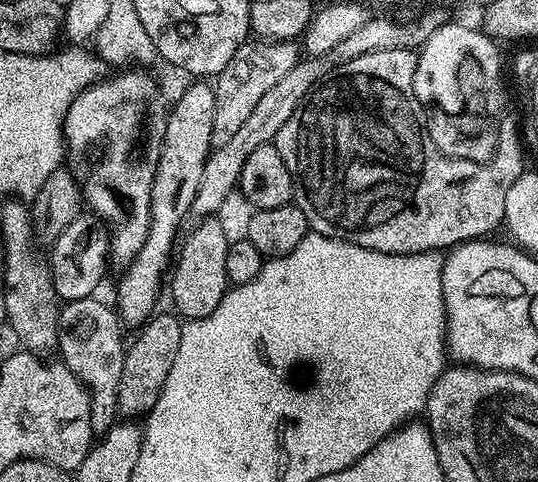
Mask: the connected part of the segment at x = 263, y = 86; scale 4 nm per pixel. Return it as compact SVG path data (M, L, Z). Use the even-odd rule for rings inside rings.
M247 41L236 49L236 57L224 65L224 69L213 80L216 93L216 117L212 121L211 148L228 145L228 141L244 126L244 121L252 113L252 108L260 102L260 97L276 85L300 61L300 47L297 42L287 41ZM298 46L298 47L297 47ZM299 51L299 55L298 55Z

